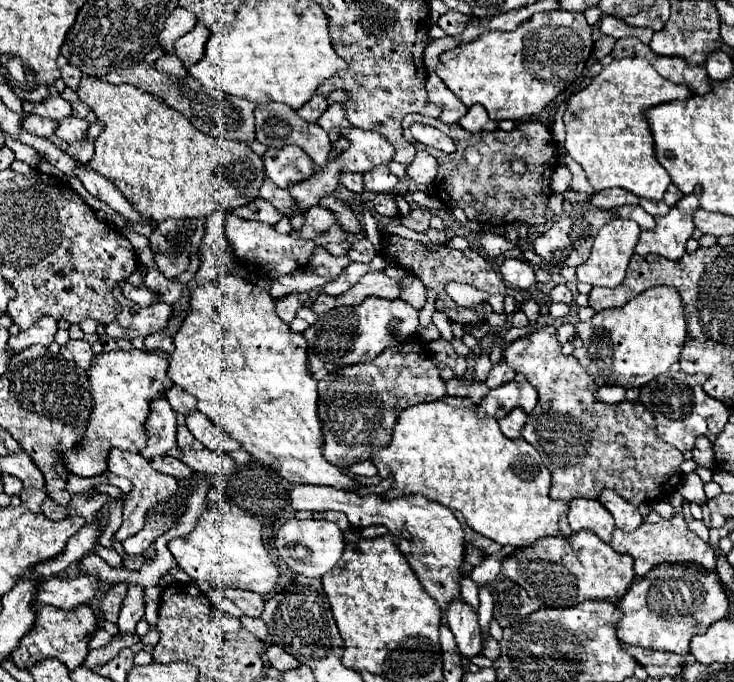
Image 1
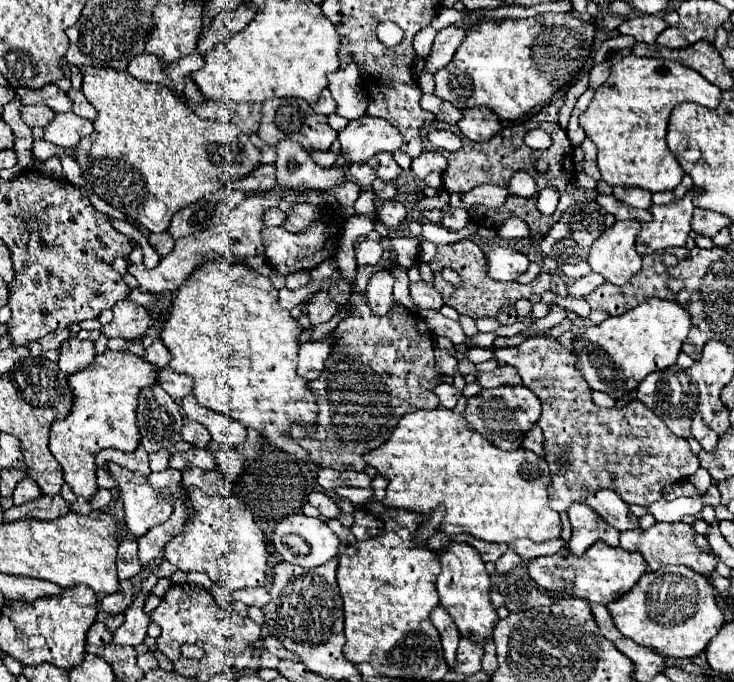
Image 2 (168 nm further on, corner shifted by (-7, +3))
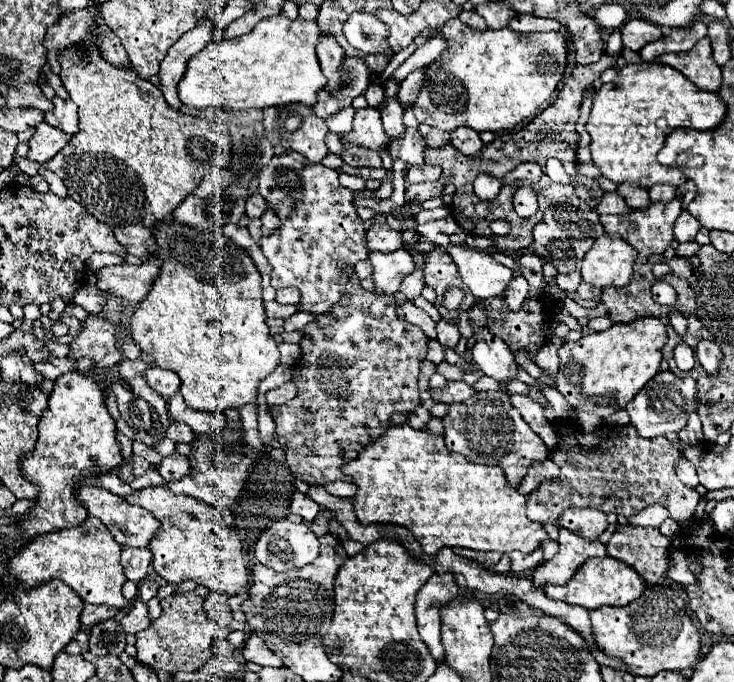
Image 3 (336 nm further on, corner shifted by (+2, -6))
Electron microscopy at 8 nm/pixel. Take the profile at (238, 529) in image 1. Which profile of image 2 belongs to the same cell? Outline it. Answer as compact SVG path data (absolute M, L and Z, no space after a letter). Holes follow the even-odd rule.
M191 486L189 496L193 500L193 508L197 510L195 518L187 526L183 536L175 536L165 546L165 560L175 564L183 572L203 572L215 584L239 590L251 586L267 586L269 582L269 552L267 542L253 514L245 508L245 504L235 496L209 496L199 488Z

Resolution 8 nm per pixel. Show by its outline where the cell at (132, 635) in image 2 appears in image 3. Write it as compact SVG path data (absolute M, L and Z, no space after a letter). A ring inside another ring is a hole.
M136 597L132 609L120 619L120 623L122 623L122 627L124 627L126 633L144 631L144 629L150 627L150 623L152 623L152 621L150 621L150 613L148 613L148 605L146 605L140 597Z

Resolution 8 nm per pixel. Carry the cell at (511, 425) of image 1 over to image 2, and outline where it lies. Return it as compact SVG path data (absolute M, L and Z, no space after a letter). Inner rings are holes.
M537 424L523 436L523 448L529 448L535 454L543 456L543 434L541 434L541 430L539 430Z

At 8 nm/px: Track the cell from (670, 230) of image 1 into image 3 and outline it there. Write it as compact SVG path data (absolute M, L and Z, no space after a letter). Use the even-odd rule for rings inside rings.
M674 197L670 203L650 203L642 211L632 211L626 219L622 219L620 215L600 215L600 223L606 235L614 235L614 233L622 235L622 239L626 239L626 243L630 243L638 251L636 263L646 263L650 255L662 255L666 247L672 243L674 239L672 227L680 213L682 213L680 197Z

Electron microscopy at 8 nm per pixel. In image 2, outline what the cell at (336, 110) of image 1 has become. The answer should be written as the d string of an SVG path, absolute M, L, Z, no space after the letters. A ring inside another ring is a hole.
M349 64L345 70L337 70L329 74L329 90L337 102L335 114L355 120L365 114L367 110L367 98L357 92L361 78L359 78L359 68L355 64Z

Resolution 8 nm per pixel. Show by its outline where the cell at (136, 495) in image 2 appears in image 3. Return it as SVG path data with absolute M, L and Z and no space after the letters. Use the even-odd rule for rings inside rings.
M84 485L76 493L76 499L78 499L78 503L82 503L86 507L86 511L92 517L100 519L106 525L106 529L112 533L112 537L124 547L146 547L148 541L152 539L152 535L156 533L156 529L160 527L160 521L154 515L150 515L150 511L146 511L146 509L142 509L138 505L130 505L122 497L110 493L110 491L102 489L102 487Z

